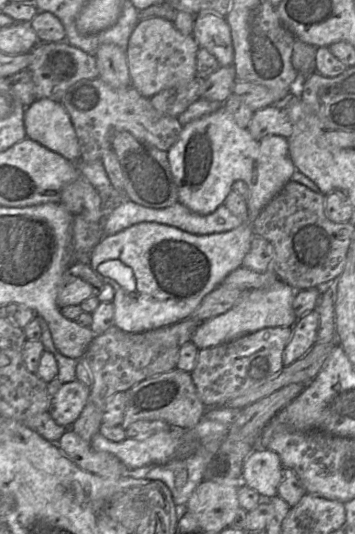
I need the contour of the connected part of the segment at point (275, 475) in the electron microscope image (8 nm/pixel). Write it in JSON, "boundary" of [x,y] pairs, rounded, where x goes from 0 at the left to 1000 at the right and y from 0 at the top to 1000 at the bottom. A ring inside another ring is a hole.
{"boundary":[[[724,837],[687,863],[679,904],[721,918],[741,936],[755,936],[783,923],[797,875],[777,846]]]}

